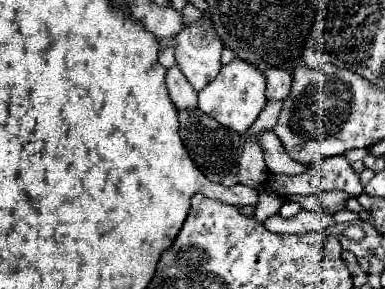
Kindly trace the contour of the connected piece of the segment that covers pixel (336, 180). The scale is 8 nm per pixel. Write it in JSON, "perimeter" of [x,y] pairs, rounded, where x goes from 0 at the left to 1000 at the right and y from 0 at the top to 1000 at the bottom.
{"perimeter":[[[865,540],[823,574],[803,574],[803,595],[782,609],[699,602],[694,644],[735,685],[756,671],[829,671],[839,657],[891,657],[906,678],[943,664],[932,609],[891,540]]]}

